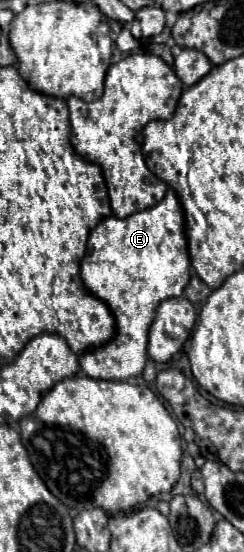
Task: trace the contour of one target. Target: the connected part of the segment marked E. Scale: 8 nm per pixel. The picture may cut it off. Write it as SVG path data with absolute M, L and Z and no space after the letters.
M174 189L154 207L132 213L124 219L114 215L102 219L88 237L88 251L80 263L86 289L102 299L116 317L116 335L106 345L80 357L88 377L126 381L140 375L146 365L148 329L156 307L170 297L180 297L190 281L190 257L184 229L184 211Z

